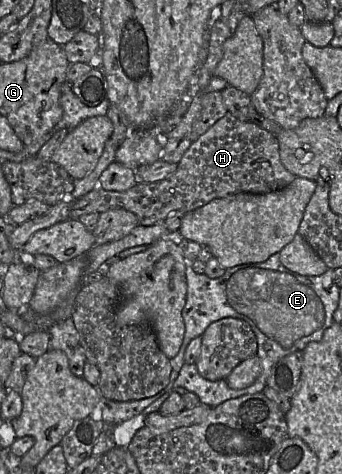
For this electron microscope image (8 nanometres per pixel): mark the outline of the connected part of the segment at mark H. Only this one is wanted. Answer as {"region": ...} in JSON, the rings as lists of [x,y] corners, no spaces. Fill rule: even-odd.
{"region":[[[227,111],[221,119],[191,143],[172,175],[157,182],[136,183],[123,192],[96,187],[78,199],[69,197],[72,200],[69,218],[78,219],[84,214],[100,214],[121,208],[134,213],[139,225],[152,226],[163,222],[174,212],[185,214],[206,205],[213,199],[241,192],[264,194],[280,190],[296,177],[280,160],[279,142],[275,134],[254,122],[242,122]]]}

